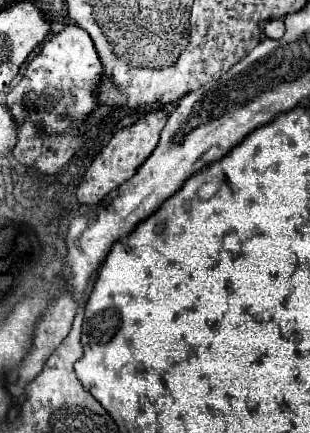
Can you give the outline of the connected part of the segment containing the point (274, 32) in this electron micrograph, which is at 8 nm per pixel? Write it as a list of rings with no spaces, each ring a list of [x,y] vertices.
[[[269,20],[267,24],[265,24],[265,36],[267,38],[273,38],[273,40],[277,40],[277,38],[281,38],[283,36],[283,32],[285,32],[285,26],[283,26],[283,20]]]

